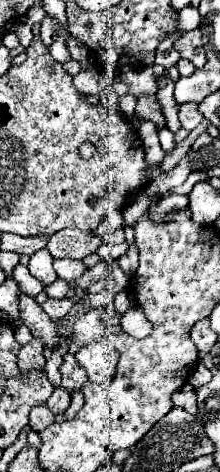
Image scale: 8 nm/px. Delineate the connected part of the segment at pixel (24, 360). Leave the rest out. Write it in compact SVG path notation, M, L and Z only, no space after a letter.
M34 337L32 343L24 345L18 353L18 367L22 373L30 373L30 371L44 371L44 365L46 365L46 359L42 355L42 349L44 349L44 343Z

